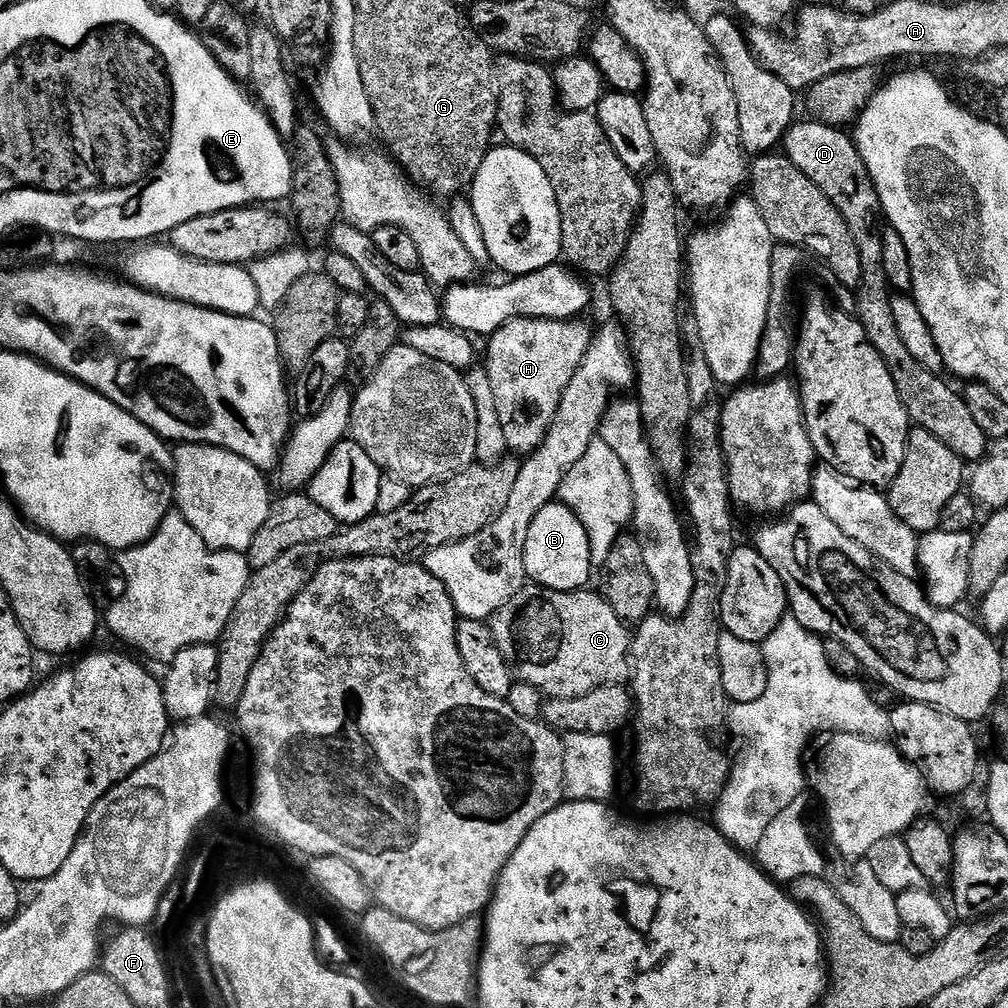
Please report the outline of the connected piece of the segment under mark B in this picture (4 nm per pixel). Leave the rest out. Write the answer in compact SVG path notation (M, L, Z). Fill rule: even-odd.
M553 502L538 510L538 518L530 522L530 534L526 534L524 551L526 574L533 584L559 592L579 592L592 576L592 547L586 534L586 526L578 522L574 510L564 504Z

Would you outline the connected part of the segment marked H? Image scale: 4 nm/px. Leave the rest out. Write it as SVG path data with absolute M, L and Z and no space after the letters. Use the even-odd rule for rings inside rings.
M520 317L506 322L487 341L489 344L486 371L490 378L490 386L494 386L494 402L498 402L498 418L502 422L503 432L506 433L509 453L531 454L546 438L558 414L562 394L566 394L566 386L570 386L570 380L574 378L586 358L588 349L592 347L594 332L591 332L582 321L584 320L580 318L536 320L534 317Z

